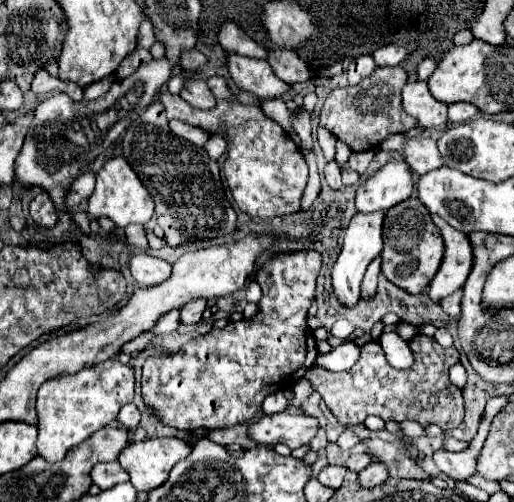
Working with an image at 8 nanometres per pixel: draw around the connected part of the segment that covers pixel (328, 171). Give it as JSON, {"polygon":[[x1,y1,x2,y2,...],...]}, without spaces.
{"polygon":[[329,162,327,166,325,166,325,180,327,180,327,184,333,188,333,190,339,190,343,184,341,184,341,172,339,172,339,168,337,168,337,164,335,162]]}

